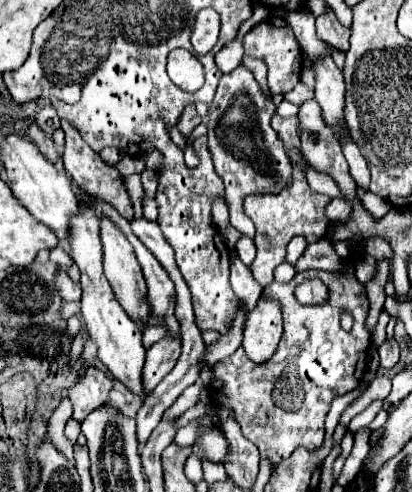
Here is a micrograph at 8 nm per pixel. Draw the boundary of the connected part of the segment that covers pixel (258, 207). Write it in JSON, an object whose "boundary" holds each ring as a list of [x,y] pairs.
{"boundary":[[[293,166],[293,184],[285,188],[279,194],[265,194],[265,196],[247,196],[243,202],[245,214],[253,220],[257,228],[255,236],[255,246],[257,246],[257,256],[251,264],[253,276],[261,286],[267,286],[273,282],[273,268],[279,266],[285,260],[285,248],[293,236],[303,236],[309,244],[317,242],[321,236],[327,234],[329,222],[325,218],[325,208],[321,204],[321,194],[311,192],[307,186],[307,180],[303,176],[303,170]]]}

